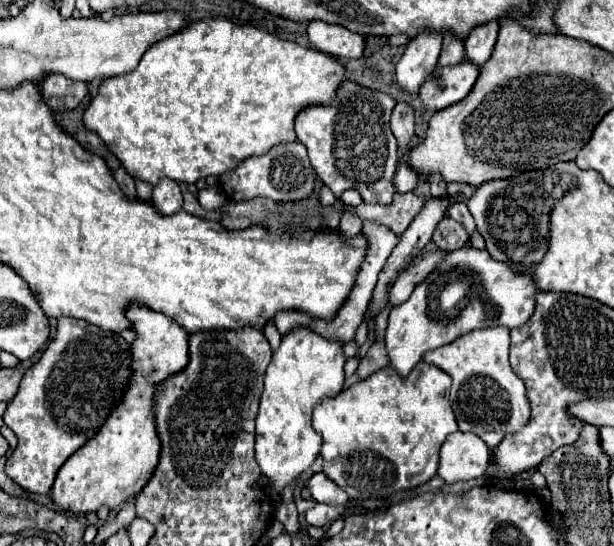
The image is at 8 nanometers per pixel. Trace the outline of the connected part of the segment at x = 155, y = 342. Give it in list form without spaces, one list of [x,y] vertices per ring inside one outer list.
[[[140,302],[128,304],[126,318],[136,332],[136,338],[130,344],[132,384],[128,384],[124,400],[120,400],[120,404],[108,414],[100,432],[64,462],[52,486],[54,504],[72,514],[96,512],[100,506],[110,510],[120,508],[126,500],[142,492],[160,458],[160,438],[152,412],[156,388],[168,380],[168,376],[182,372],[188,364],[188,334],[172,318],[154,312]]]

